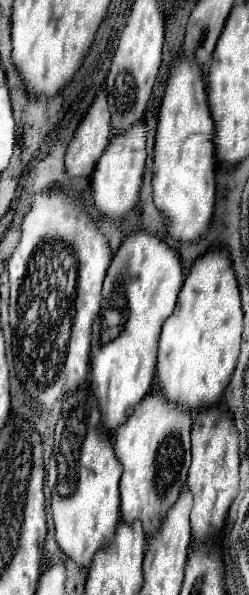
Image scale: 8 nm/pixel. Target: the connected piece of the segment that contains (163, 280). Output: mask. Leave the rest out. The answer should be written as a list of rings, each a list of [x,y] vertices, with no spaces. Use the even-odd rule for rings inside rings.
[[[143,229],[131,233],[111,261],[91,345],[91,389],[101,409],[101,427],[107,433],[125,423],[129,411],[151,391],[161,325],[175,309],[183,279],[179,255]]]

